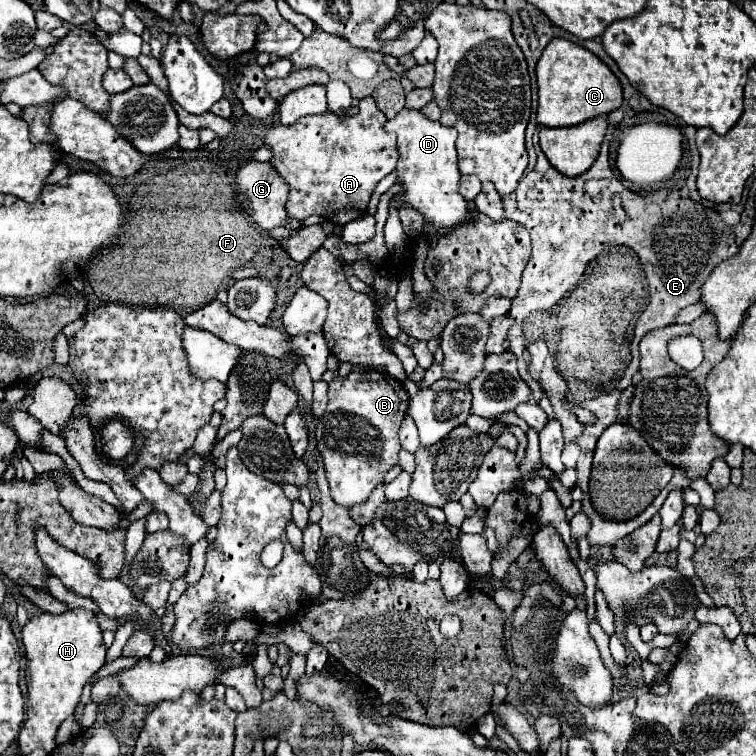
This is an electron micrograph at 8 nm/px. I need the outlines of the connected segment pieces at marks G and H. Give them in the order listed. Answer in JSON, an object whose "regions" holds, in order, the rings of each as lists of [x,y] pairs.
{"regions":[[[[250,161],[246,163],[238,173],[236,173],[236,191],[238,191],[238,199],[240,205],[244,207],[244,211],[264,229],[276,229],[276,227],[286,227],[290,221],[290,215],[286,213],[286,199],[288,199],[288,183],[284,183],[284,179],[276,173],[276,167],[266,161],[266,163],[258,163],[258,161]]],[[[70,609],[60,615],[38,613],[22,627],[22,645],[28,659],[28,701],[26,721],[18,735],[22,755],[34,749],[50,753],[56,747],[56,731],[60,723],[74,713],[82,687],[104,665],[106,645],[102,643],[102,629],[94,613],[88,609]]]]}

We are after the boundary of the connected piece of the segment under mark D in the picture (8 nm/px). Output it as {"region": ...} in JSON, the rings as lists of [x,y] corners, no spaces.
{"region":[[[402,109],[394,119],[386,121],[384,131],[396,133],[398,137],[398,183],[402,185],[402,201],[400,197],[394,197],[392,203],[396,207],[410,205],[416,209],[426,223],[430,223],[436,231],[448,233],[456,227],[462,227],[472,221],[472,211],[468,209],[468,201],[458,191],[458,165],[456,165],[456,129],[444,127],[438,121],[426,119],[420,111],[408,111]]]}

